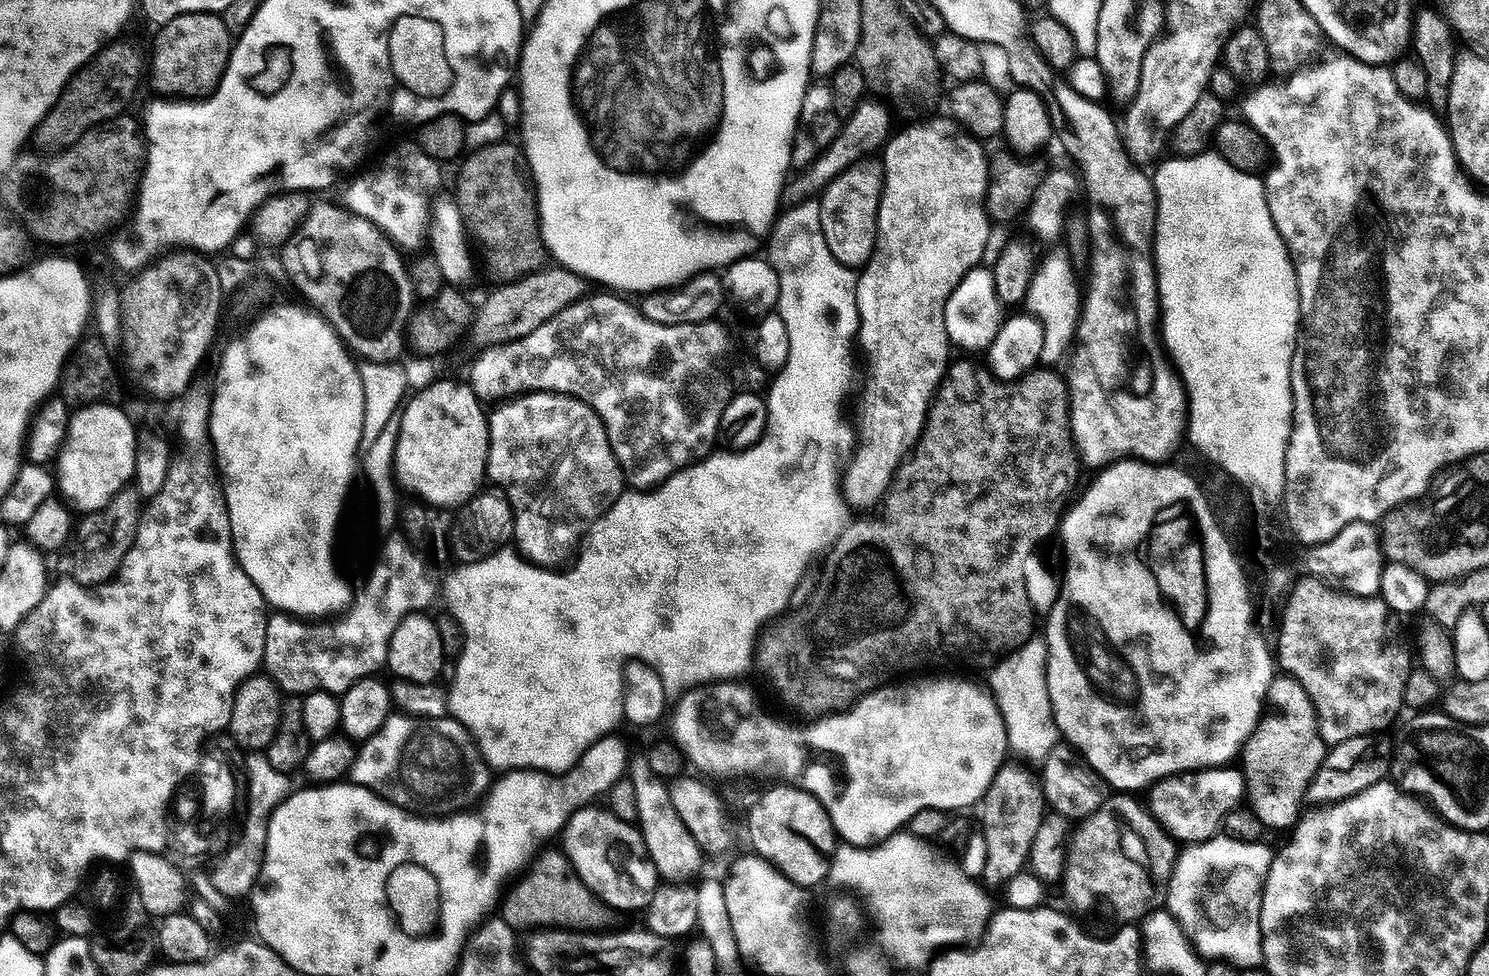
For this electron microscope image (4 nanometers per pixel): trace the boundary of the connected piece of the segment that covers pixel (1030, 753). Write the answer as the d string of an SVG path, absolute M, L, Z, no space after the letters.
M1043 639L1027 640L1018 650L993 664L987 673L987 687L996 700L998 710L1002 714L1002 722L1006 726L1008 747L1018 752L1023 761L1044 761L1061 743L1062 737L1056 725L1056 715L1050 706L1050 694L1046 690L1046 662L1048 647Z

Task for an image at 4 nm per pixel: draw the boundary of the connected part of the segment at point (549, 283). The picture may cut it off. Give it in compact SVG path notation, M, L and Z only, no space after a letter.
M545 266L523 280L501 283L481 302L480 308L478 304L466 340L468 338L476 350L492 348L496 344L509 344L538 330L538 326L542 326L542 322L552 318L558 310L580 299L585 295L584 287L586 281L583 276L559 266Z

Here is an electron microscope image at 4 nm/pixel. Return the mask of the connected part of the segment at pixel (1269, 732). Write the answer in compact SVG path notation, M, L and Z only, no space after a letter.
M1287 674L1273 675L1266 700L1270 706L1272 703L1272 713L1269 716L1268 713L1261 715L1260 720L1257 721L1256 728L1250 733L1238 753L1238 767L1244 775L1247 807L1264 823L1265 829L1286 828L1288 830L1301 817L1300 803L1305 803L1310 782L1324 760L1326 745L1320 736L1320 731L1316 728L1316 713L1312 709L1310 698L1296 679Z

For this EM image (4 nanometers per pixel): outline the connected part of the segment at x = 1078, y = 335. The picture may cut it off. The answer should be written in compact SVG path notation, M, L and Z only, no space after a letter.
M1150 265L1148 280L1140 284L1140 288L1130 296L1130 326L1120 326L1120 318L1116 324L1116 314L1120 316L1120 298L1114 298L1108 288L1094 288L1090 300L1082 300L1079 310L1079 320L1076 321L1074 343L1066 356L1068 362L1068 374L1066 372L1066 385L1068 391L1068 427L1072 429L1072 443L1076 445L1076 454L1081 461L1084 460L1092 467L1099 470L1107 465L1115 464L1117 460L1143 460L1145 462L1164 462L1176 447L1180 440L1185 439L1186 425L1188 422L1188 394L1184 390L1184 382L1180 379L1171 359L1166 355L1162 347L1161 337L1158 335L1158 293L1156 291L1156 266Z

